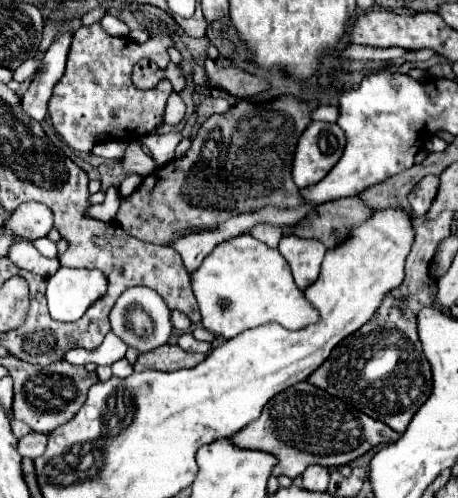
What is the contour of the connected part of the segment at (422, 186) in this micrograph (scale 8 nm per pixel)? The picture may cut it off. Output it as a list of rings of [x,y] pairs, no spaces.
[[[426,176],[426,178],[422,178],[422,182],[418,182],[418,186],[414,186],[408,200],[410,200],[410,206],[416,216],[424,216],[430,210],[430,204],[436,198],[438,186],[440,186],[438,176]]]

